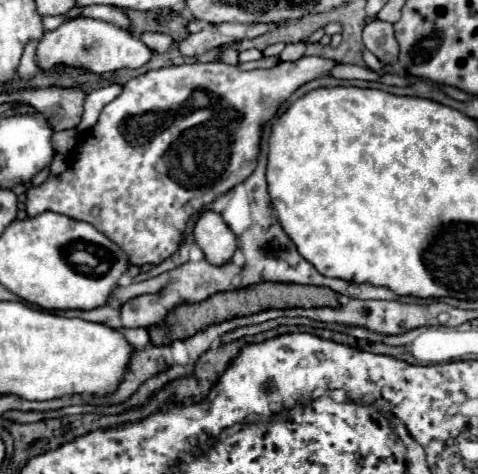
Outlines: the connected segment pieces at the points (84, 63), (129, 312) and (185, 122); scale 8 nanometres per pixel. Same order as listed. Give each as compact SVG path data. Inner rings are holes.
M74 18L66 20L60 28L44 32L36 46L36 62L42 70L50 70L58 64L86 68L96 74L104 74L118 68L140 68L152 58L152 50L128 30L122 30L110 22L94 18Z
M142 294L136 298L130 298L120 308L120 320L124 328L148 328L160 322L168 310L160 304L158 294Z
M302 56L300 60L296 62L278 62L274 68L266 68L266 70L238 70L236 66L228 66L228 64L222 64L222 62L208 62L208 64L202 64L202 62L194 62L194 64L182 64L182 66L170 66L170 68L160 68L160 70L150 70L138 78L132 78L122 94L118 98L114 98L110 104L104 106L96 126L90 130L92 138L86 138L74 158L74 162L60 174L60 176L54 176L54 178L48 178L44 184L40 186L32 186L26 196L28 196L28 202L26 202L26 212L28 216L36 216L36 214L42 214L46 210L50 212L58 212L58 214L64 214L64 216L70 216L74 220L82 220L82 222L88 222L92 224L96 230L100 230L104 236L108 236L114 244L118 244L122 248L122 252L126 254L128 262L134 264L134 266L142 266L142 264L160 264L164 262L168 256L172 256L178 246L180 246L180 240L182 240L182 234L184 234L184 228L186 228L186 222L188 218L198 212L204 204L212 202L214 198L226 194L232 186L244 182L252 170L256 168L256 158L258 158L258 144L260 144L260 130L262 130L262 124L266 120L270 120L278 106L290 98L290 94L300 88L302 84L314 80L314 78L320 78L324 74L328 74L338 62L336 60L328 60L328 58L320 58L320 56ZM98 206L100 208L100 216L94 216L92 214L92 208Z

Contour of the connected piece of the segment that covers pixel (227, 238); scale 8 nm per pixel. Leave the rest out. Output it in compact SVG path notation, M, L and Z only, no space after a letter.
M212 210L202 212L200 218L196 220L194 240L202 248L206 260L216 266L226 264L232 258L234 250L238 248L232 230L226 226L222 216Z

